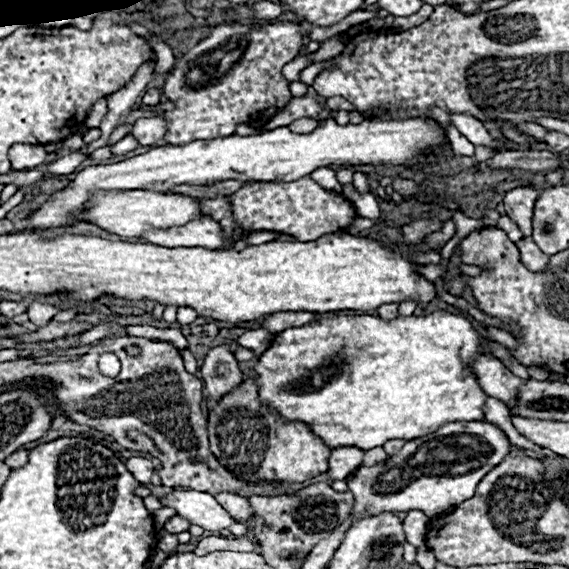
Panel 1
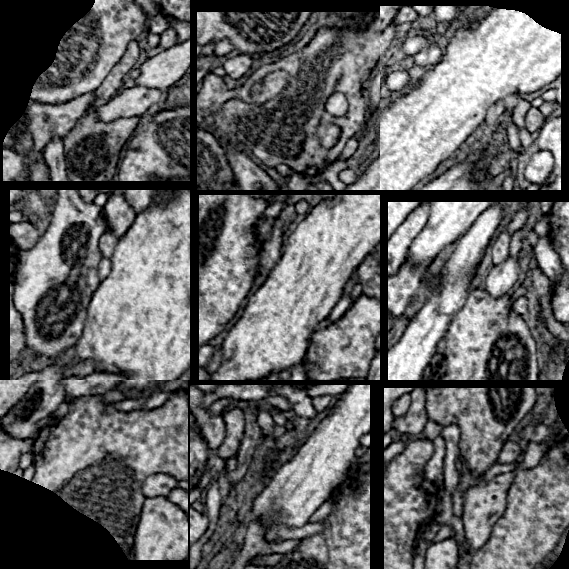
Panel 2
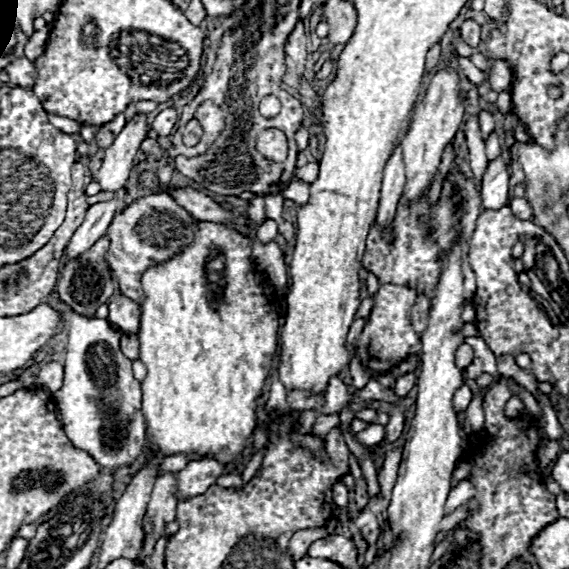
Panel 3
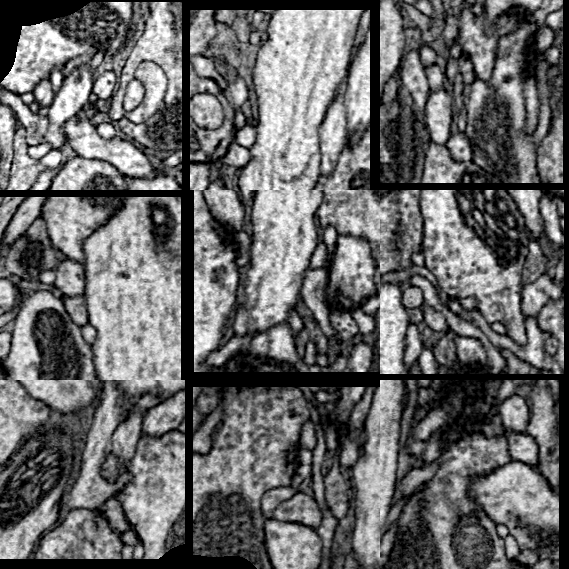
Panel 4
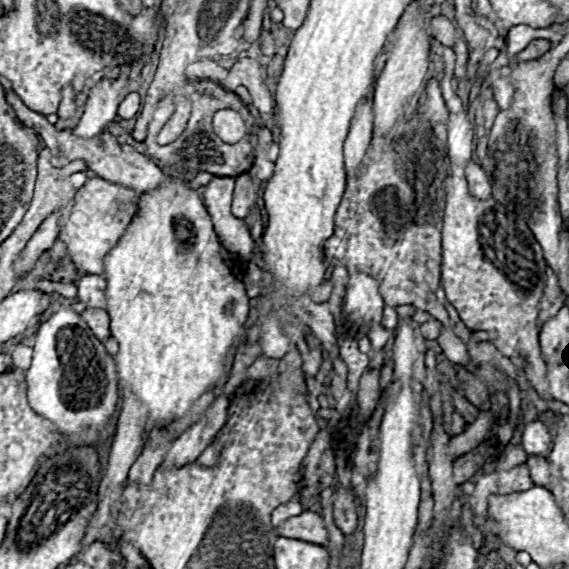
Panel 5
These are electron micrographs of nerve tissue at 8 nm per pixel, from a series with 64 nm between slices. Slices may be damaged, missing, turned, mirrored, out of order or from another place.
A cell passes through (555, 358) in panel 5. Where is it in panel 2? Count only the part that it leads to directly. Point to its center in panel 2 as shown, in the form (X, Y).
(512, 451)

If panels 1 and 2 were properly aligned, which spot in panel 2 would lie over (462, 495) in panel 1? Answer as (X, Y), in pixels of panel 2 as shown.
(18, 294)

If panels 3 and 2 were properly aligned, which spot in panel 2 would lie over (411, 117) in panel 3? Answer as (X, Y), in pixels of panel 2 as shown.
(445, 164)

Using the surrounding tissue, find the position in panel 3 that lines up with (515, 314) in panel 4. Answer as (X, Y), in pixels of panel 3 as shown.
(563, 375)

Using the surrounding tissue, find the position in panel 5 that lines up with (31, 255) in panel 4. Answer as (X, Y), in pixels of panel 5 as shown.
(54, 270)

